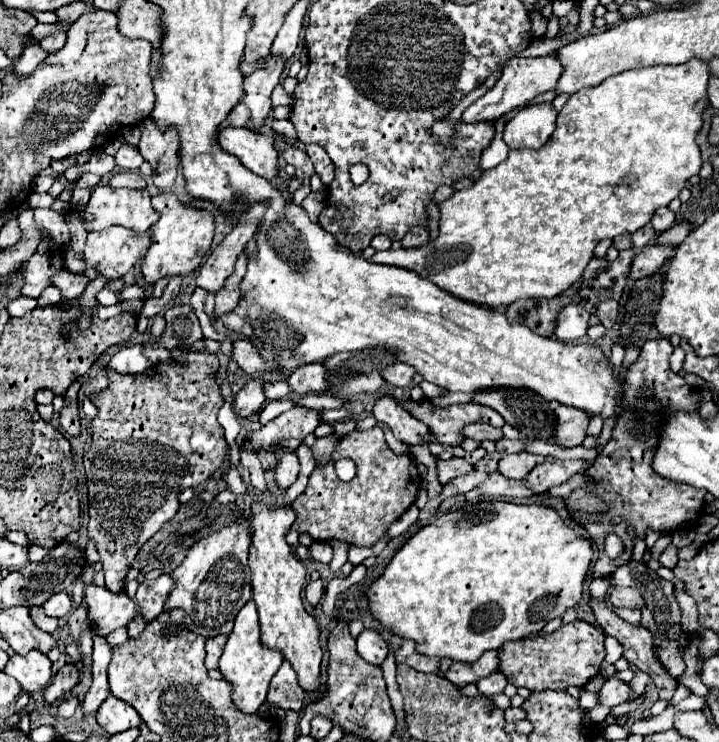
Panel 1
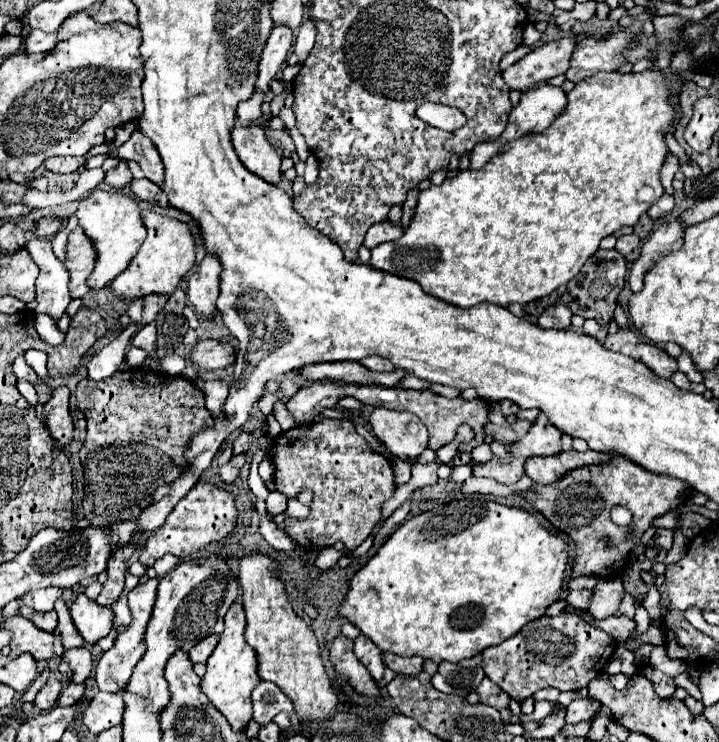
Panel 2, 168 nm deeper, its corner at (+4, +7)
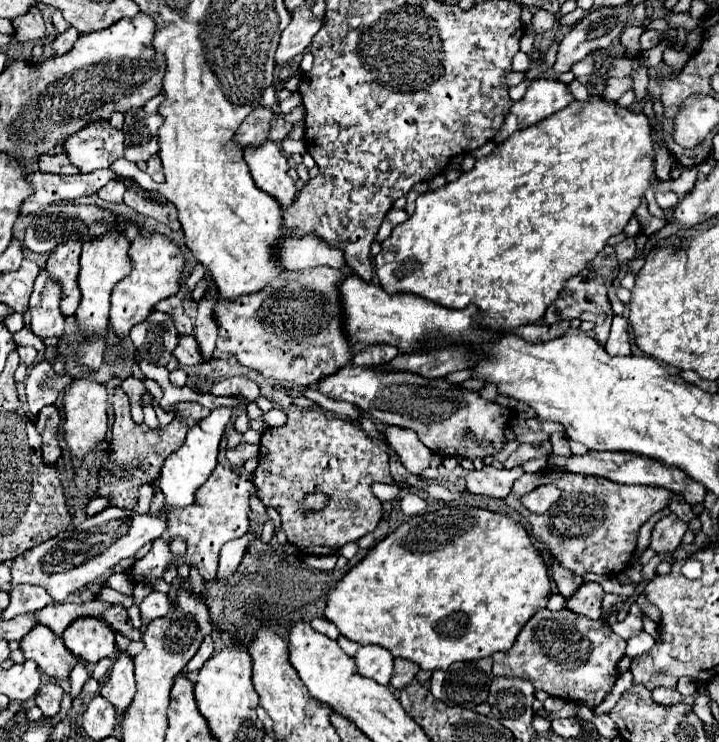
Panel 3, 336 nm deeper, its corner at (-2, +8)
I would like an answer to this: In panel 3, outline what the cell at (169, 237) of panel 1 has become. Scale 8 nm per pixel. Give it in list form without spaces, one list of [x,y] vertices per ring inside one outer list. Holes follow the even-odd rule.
[[[153,233],[151,237],[139,235],[129,247],[129,259],[133,263],[133,269],[125,279],[121,279],[121,283],[117,283],[117,287],[113,289],[113,295],[111,295],[109,323],[111,323],[113,333],[121,341],[129,335],[133,325],[143,323],[155,311],[155,305],[159,301],[163,301],[171,295],[177,295],[181,271],[185,265],[185,259],[183,259],[179,247],[171,239],[167,239],[159,233]]]

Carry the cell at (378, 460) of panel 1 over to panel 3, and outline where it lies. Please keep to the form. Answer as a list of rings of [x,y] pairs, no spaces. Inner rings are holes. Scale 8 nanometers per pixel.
[[[289,407],[285,425],[269,427],[263,433],[259,445],[259,465],[251,477],[257,485],[257,497],[261,499],[261,503],[279,511],[281,527],[285,525],[287,541],[305,555],[331,555],[337,553],[345,543],[359,541],[363,535],[371,533],[383,515],[381,501],[373,495],[371,485],[375,481],[391,481],[387,451],[361,427],[353,425],[351,421],[327,415],[319,409],[297,407]],[[315,491],[327,493],[331,497],[331,503],[329,507],[325,507],[325,511],[319,511],[317,515],[303,515],[301,499],[307,493]]]

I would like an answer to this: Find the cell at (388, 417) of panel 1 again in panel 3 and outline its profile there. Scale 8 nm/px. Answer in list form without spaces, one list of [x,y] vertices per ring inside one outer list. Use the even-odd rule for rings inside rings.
[[[387,427],[385,437],[387,437],[387,443],[399,453],[401,465],[413,475],[423,475],[423,471],[431,463],[429,455],[433,453],[417,439],[417,435],[413,435],[413,431],[409,429]]]

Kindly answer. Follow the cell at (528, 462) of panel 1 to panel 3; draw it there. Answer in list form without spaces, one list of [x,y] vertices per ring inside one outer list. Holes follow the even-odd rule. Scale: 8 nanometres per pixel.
[[[491,465],[483,467],[481,471],[471,471],[467,475],[467,491],[475,495],[485,495],[485,497],[495,497],[495,499],[505,499],[515,483],[525,471],[521,467],[513,469],[493,469]]]

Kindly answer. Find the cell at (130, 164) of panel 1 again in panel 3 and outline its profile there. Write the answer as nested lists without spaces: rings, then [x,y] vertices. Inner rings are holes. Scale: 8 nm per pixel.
[[[107,183],[97,195],[107,203],[123,203],[125,185],[123,183]]]

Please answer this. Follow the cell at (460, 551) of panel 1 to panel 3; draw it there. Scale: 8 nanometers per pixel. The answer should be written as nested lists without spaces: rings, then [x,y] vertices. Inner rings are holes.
[[[457,505],[457,507],[445,507],[433,513],[423,513],[423,515],[415,515],[411,517],[407,523],[403,523],[399,529],[395,529],[393,533],[389,533],[385,539],[381,539],[353,569],[349,569],[343,579],[329,591],[327,595],[327,603],[325,603],[325,619],[331,621],[339,633],[343,637],[347,637],[349,641],[355,641],[359,645],[379,645],[385,647],[393,657],[401,657],[407,661],[413,661],[415,665],[419,665],[423,671],[435,671],[441,669],[445,671],[451,663],[457,661],[477,661],[483,657],[491,657],[497,651],[507,651],[513,647],[515,637],[519,635],[519,631],[523,629],[523,625],[539,611],[547,605],[547,597],[551,591],[551,579],[547,577],[547,567],[543,563],[543,557],[537,553],[537,549],[531,545],[529,535],[525,531],[523,525],[515,523],[513,519],[499,515],[499,513],[491,513],[485,509],[475,509],[469,505]],[[465,533],[477,533],[475,539],[467,539],[467,541],[451,541],[451,537],[455,535],[465,535]]]

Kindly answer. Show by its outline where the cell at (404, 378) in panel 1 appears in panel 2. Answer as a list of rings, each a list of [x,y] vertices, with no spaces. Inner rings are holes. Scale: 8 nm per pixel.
[[[369,356],[369,358],[363,358],[361,364],[367,366],[369,370],[373,370],[373,372],[391,372],[391,370],[395,370],[395,368],[391,368],[391,362],[389,362],[389,360],[383,360],[381,356]]]

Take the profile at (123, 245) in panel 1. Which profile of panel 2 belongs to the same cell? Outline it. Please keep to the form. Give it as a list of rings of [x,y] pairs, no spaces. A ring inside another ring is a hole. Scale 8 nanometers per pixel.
[[[75,228],[69,234],[67,262],[65,262],[65,268],[69,268],[71,272],[71,296],[73,298],[85,298],[89,290],[87,278],[95,270],[95,262],[97,262],[95,244],[91,244],[91,238],[83,232],[83,228]]]

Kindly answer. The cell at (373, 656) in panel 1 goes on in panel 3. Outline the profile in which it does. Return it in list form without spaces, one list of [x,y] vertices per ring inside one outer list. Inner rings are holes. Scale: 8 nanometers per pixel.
[[[375,645],[361,647],[355,655],[355,661],[359,675],[369,677],[379,685],[389,685],[389,679],[393,675],[393,655],[389,655],[389,651]]]

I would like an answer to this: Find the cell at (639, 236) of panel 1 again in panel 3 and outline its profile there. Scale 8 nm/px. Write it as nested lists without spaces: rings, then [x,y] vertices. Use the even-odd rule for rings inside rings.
[[[645,199],[641,201],[641,205],[637,207],[637,211],[635,211],[635,215],[639,217],[639,221],[641,221],[641,233],[643,235],[653,235],[655,231],[659,231],[663,225],[665,225],[665,219],[659,219],[659,217],[653,217],[649,211],[647,211],[647,205],[645,205]]]

